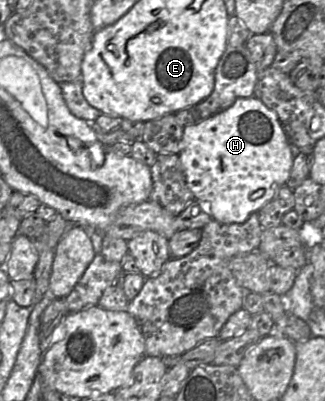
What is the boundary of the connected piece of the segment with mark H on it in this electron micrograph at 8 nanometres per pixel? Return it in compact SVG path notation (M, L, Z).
M255 96L238 98L226 109L185 126L178 155L195 200L206 207L213 220L224 224L244 223L252 213L258 213L286 185L294 160L277 114Z

